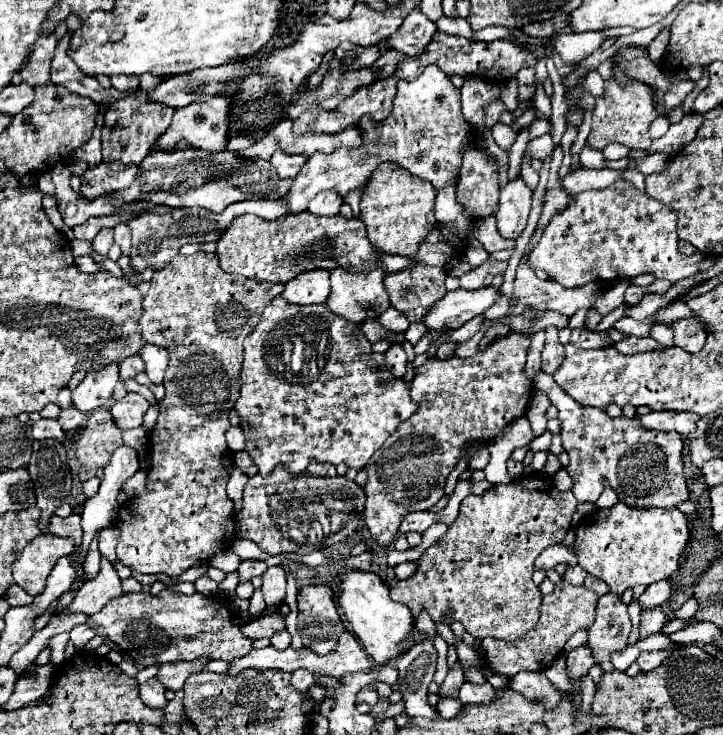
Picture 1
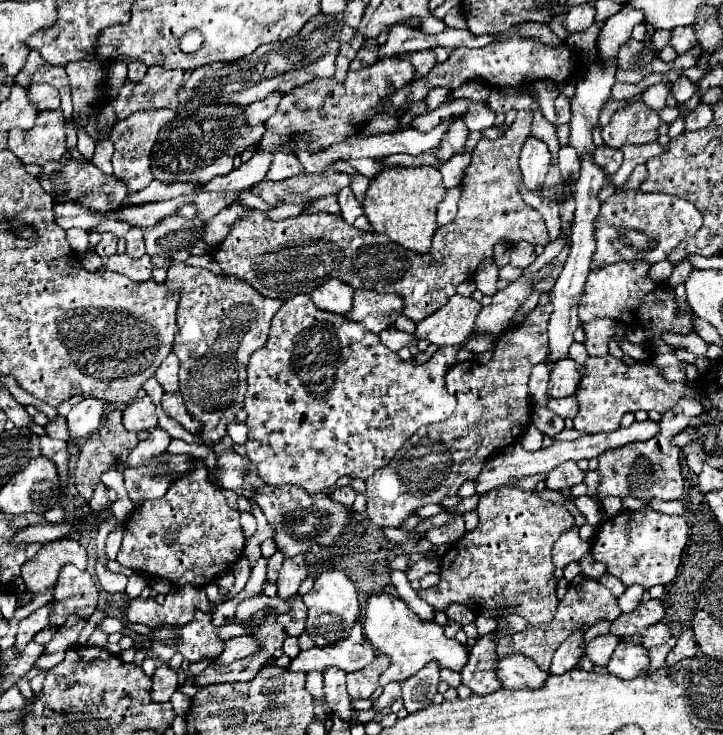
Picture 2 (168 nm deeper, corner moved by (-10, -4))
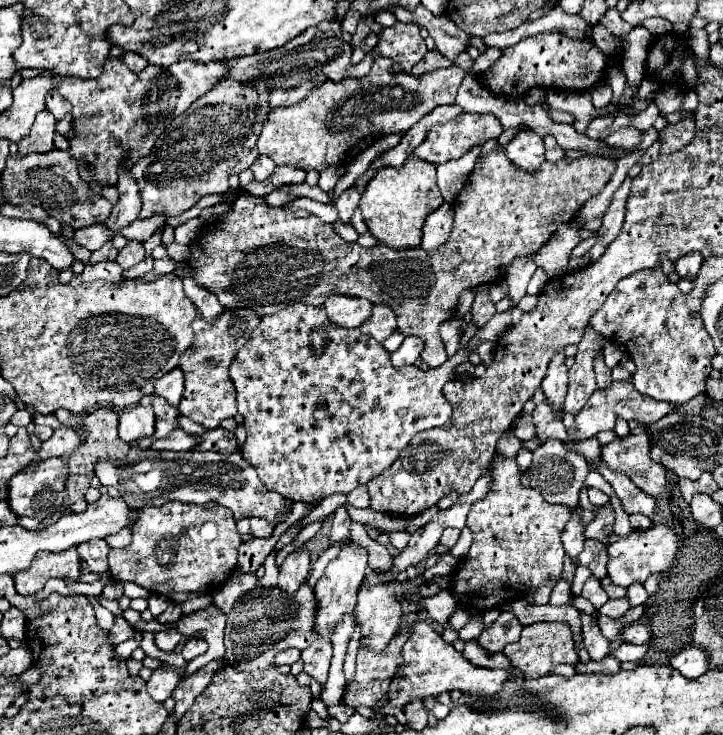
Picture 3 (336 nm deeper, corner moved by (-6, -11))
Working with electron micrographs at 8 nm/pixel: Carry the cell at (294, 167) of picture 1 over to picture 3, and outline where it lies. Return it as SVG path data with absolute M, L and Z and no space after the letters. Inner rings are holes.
M259 156L259 158L255 160L255 164L251 166L251 170L253 170L253 178L255 178L257 182L263 182L263 180L267 180L267 178L273 174L275 162L273 162L271 158L267 158L267 156Z

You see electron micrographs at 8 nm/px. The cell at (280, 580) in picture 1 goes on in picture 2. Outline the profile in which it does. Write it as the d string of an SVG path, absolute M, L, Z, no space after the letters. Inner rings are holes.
M297 555L291 559L283 561L283 567L279 571L277 577L277 589L279 589L279 597L287 599L297 595L297 589L301 585L301 581L307 577L307 565L305 565L305 557Z

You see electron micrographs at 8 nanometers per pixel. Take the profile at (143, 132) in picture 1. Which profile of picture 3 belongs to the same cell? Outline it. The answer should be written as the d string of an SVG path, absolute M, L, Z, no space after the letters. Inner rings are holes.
M119 170L119 184L117 190L121 194L119 204L113 206L111 216L105 220L107 230L119 232L127 228L141 212L141 198L139 198L139 188L129 170Z

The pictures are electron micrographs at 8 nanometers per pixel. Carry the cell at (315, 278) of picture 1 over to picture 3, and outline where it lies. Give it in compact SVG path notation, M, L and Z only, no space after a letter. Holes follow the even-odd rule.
M329 296L325 302L329 320L341 328L359 328L359 324L371 318L371 308L371 302L351 296Z

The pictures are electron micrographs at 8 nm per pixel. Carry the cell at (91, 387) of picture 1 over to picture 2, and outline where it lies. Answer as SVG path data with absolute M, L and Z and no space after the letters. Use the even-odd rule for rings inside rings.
M83 399L79 405L75 405L67 415L71 439L79 439L95 433L109 405L111 405L109 401L99 401L99 399Z

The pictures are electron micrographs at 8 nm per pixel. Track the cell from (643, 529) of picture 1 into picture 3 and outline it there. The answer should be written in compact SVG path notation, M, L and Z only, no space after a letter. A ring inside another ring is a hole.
M653 526L649 530L635 530L625 538L619 538L617 542L609 544L609 578L617 586L629 586L633 582L645 582L649 574L653 572L665 572L677 554L677 538L675 532L669 526Z

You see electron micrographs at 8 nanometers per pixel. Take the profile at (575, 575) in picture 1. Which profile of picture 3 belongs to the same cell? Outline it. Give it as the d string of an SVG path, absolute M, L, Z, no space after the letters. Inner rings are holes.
M585 540L585 548L579 554L577 562L581 566L587 566L595 578L605 578L607 576L607 546L599 540Z

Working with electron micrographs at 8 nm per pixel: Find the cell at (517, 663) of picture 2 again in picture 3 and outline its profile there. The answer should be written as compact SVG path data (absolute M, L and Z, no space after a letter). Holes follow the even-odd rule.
M467 640L467 642L465 642L463 656L465 656L471 664L475 664L475 666L479 666L479 668L503 668L503 670L513 670L513 666L509 664L509 660L507 660L507 656L505 656L503 652L499 652L499 654L487 652L487 650L483 650L483 648L477 644L477 640Z

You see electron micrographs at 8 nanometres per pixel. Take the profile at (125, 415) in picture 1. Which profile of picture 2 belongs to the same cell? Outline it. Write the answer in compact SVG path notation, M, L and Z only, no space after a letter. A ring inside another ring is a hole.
M143 397L133 401L131 405L127 405L127 409L123 411L123 425L127 431L151 431L157 427L157 415L155 415L155 405L151 401L151 397Z

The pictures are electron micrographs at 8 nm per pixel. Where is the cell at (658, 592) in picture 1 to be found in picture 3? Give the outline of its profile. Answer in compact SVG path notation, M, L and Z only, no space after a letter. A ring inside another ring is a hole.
M629 624L621 632L621 640L629 644L647 644L649 630L643 624Z

